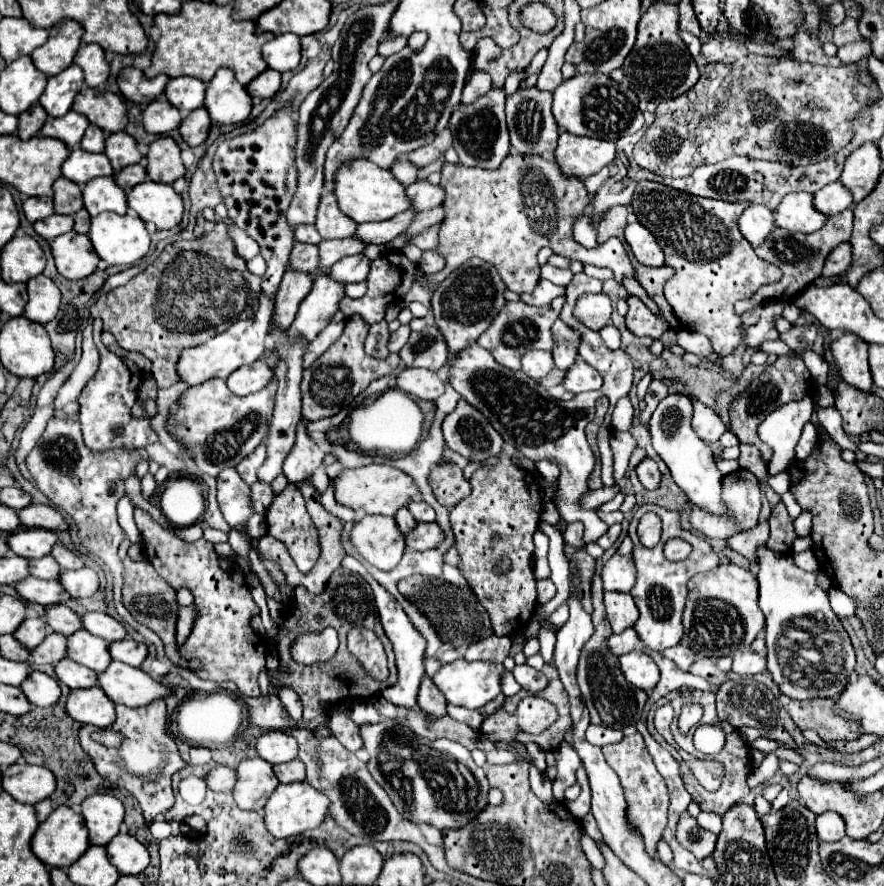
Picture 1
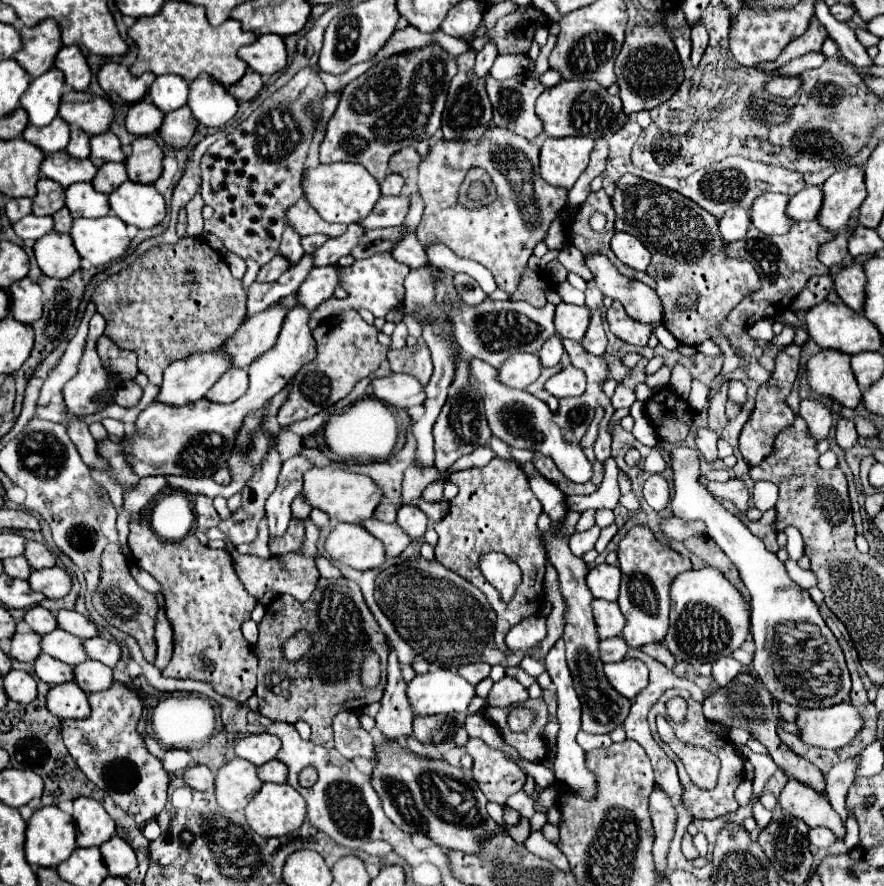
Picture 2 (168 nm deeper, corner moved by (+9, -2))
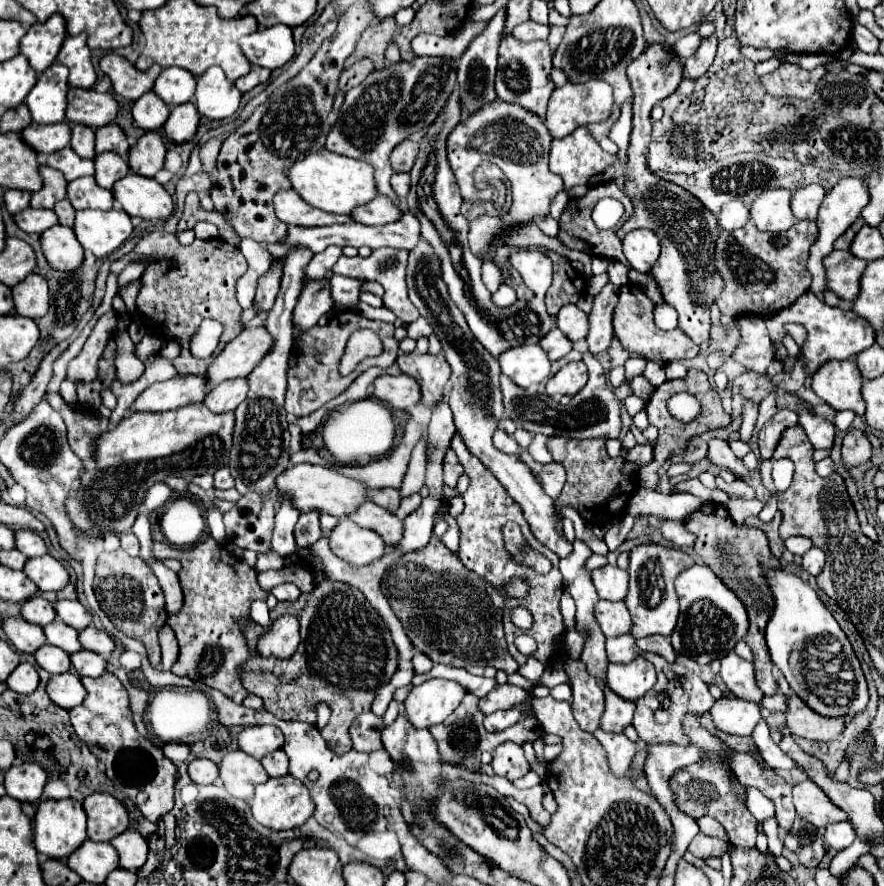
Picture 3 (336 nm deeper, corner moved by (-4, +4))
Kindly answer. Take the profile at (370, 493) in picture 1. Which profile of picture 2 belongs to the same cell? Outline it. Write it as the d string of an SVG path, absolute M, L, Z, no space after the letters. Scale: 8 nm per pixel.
M337 466L327 468L311 468L303 476L303 496L309 500L313 508L319 508L329 514L331 522L353 522L361 524L363 520L373 518L375 508L383 500L383 490L369 476L347 472Z

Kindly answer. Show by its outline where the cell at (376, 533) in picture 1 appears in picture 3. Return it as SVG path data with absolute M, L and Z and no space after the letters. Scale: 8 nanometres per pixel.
M342 518L338 522L328 540L330 550L352 566L366 566L386 552L386 544L378 538L376 532L364 530L348 518Z

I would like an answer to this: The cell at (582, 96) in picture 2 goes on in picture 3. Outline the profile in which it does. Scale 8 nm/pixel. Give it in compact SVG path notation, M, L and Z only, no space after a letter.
M592 80L584 84L568 82L552 92L544 124L552 138L564 138L572 134L578 126L586 126L590 122L604 122L610 116L610 110L612 110L612 86L608 86L604 80Z

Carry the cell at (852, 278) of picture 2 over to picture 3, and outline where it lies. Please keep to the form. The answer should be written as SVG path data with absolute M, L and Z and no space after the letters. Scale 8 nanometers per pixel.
M834 250L824 258L826 290L834 292L840 300L854 300L860 292L860 276L866 262L844 250Z

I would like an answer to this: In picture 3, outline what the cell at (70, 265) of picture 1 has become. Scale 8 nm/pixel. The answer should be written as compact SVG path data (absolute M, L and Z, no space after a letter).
M56 224L44 230L44 234L40 236L40 246L54 270L76 270L76 266L82 264L84 250L76 242L74 230L70 226Z

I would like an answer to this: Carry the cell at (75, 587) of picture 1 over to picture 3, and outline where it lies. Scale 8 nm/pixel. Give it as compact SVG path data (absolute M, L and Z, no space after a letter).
M44 554L40 558L28 558L28 564L24 564L22 572L44 592L62 590L70 578L66 568L50 554Z

